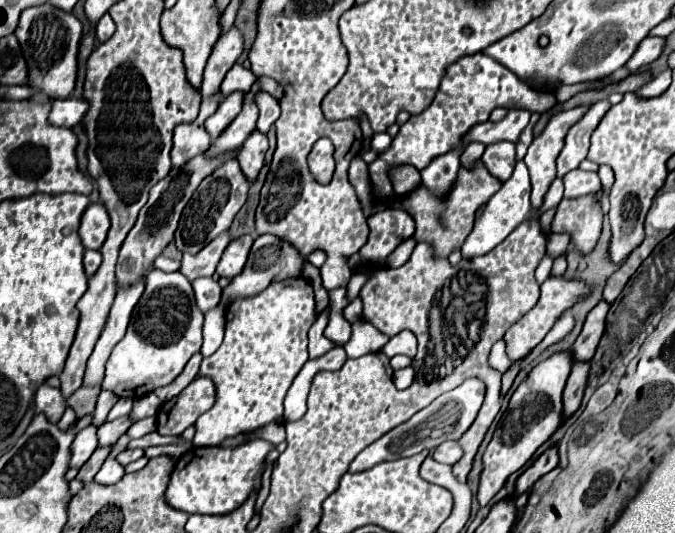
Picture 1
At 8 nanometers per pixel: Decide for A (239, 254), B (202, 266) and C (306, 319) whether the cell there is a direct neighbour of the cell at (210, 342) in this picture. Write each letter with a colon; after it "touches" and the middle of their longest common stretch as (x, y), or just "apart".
A: apart
B: apart
C: touches (223, 336)

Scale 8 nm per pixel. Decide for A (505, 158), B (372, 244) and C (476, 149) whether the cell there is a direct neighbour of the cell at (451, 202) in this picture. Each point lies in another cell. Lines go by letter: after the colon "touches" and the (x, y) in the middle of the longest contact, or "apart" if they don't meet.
A: touches (490, 171)
B: touches (409, 214)
C: touches (472, 164)

